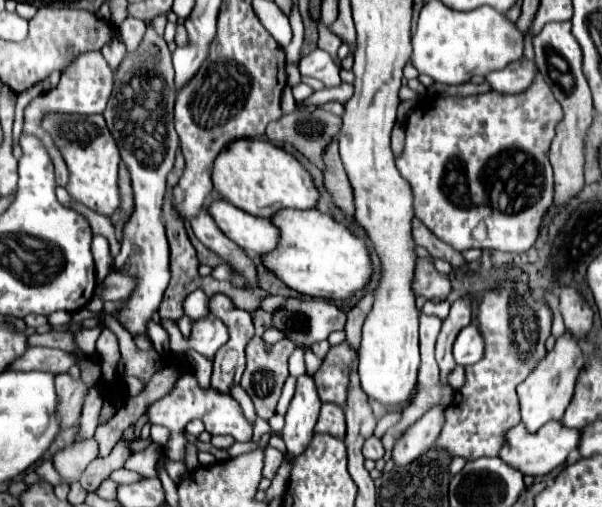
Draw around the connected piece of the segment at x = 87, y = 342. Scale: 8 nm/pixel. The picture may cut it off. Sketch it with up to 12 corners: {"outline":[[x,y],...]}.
{"outline":[[100,321],[94,329],[80,329],[74,335],[84,353],[94,353],[96,339],[104,327]]}

